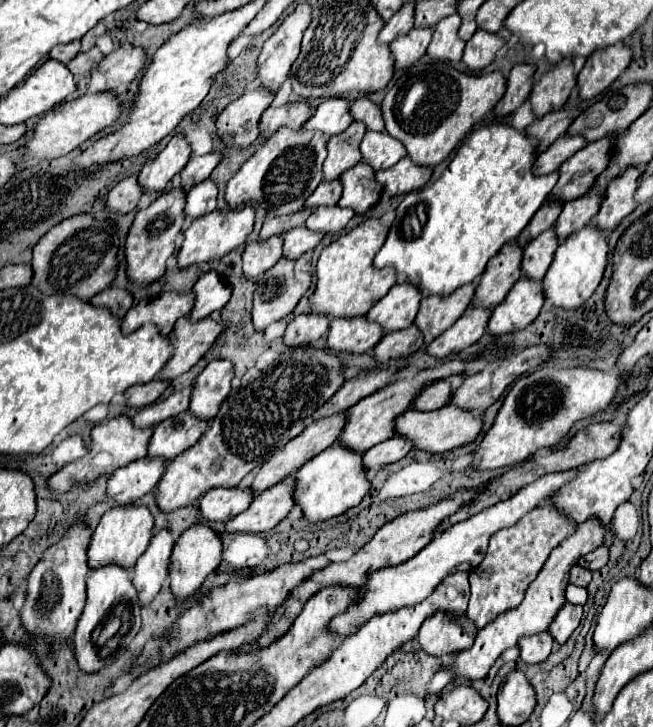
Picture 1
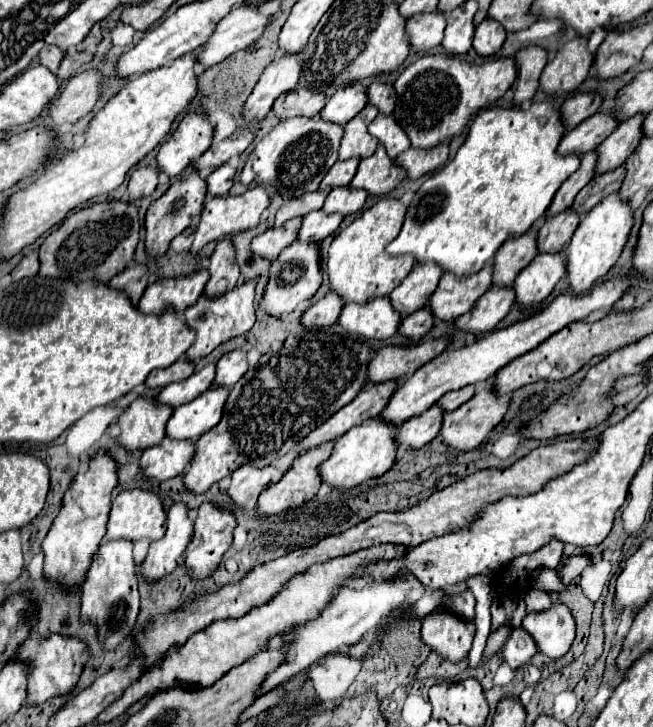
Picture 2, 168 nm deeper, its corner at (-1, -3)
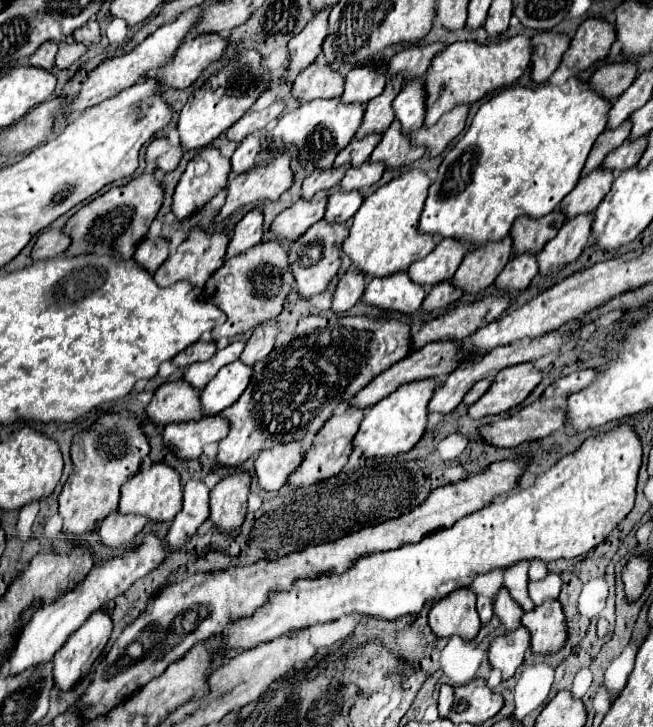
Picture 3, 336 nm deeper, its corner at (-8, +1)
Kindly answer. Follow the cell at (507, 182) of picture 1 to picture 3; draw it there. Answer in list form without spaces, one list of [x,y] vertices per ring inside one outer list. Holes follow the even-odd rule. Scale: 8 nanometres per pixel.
[[[577,76],[569,78],[567,92],[561,92],[561,88],[551,86],[549,82],[539,86],[513,84],[499,90],[493,98],[481,104],[469,130],[443,158],[437,180],[429,188],[419,230],[441,238],[463,238],[477,248],[489,240],[501,240],[507,236],[517,216],[541,218],[553,212],[575,188],[595,138],[607,126],[609,110],[611,100],[593,92],[591,86],[583,88],[583,82]]]

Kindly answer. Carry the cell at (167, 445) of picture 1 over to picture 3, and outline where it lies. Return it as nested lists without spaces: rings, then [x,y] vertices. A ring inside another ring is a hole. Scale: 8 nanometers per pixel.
[[[241,360],[221,368],[201,392],[203,414],[219,414],[221,410],[229,408],[243,394],[251,376],[253,366],[247,366]]]

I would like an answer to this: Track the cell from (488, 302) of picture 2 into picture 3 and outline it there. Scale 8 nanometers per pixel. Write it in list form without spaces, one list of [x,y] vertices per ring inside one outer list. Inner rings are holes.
[[[519,254],[507,262],[501,276],[497,276],[495,284],[501,292],[517,294],[529,286],[529,282],[533,280],[533,276],[537,272],[539,272],[537,256],[535,254]]]

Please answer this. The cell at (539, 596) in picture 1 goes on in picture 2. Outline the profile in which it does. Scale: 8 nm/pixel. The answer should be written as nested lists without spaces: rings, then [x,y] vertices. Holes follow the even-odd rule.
[[[500,626],[498,630],[490,632],[486,648],[484,648],[484,660],[490,660],[494,654],[500,654],[500,650],[502,650],[504,642],[508,640],[510,632],[512,632],[512,628],[508,628],[508,626]]]

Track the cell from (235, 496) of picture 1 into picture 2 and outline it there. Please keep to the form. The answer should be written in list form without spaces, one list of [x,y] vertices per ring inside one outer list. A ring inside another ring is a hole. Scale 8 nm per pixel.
[[[240,466],[240,468],[236,468],[236,472],[232,472],[232,480],[230,480],[230,486],[226,488],[226,492],[238,508],[254,510],[256,500],[262,494],[262,490],[276,484],[280,478],[282,478],[282,472],[276,470],[274,466],[268,466],[264,470]]]

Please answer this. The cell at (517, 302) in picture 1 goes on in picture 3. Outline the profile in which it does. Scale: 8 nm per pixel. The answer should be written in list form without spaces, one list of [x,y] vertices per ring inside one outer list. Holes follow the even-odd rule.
[[[595,212],[579,214],[571,220],[567,220],[555,238],[551,238],[543,250],[537,254],[539,272],[551,274],[559,272],[565,264],[579,258],[583,246],[587,244],[587,238],[591,234],[591,224],[595,220]]]

